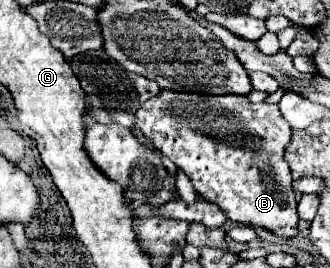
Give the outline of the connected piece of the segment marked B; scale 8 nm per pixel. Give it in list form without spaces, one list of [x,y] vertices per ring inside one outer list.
[[[161,90],[135,112],[135,126],[145,134],[145,138],[153,142],[161,154],[165,154],[189,176],[197,194],[207,202],[223,208],[229,220],[239,224],[265,226],[285,238],[293,238],[297,234],[297,200],[291,184],[293,180],[289,178],[289,166],[283,158],[283,152],[291,142],[291,126],[283,118],[277,104],[253,104],[247,96],[237,94],[211,96]]]

